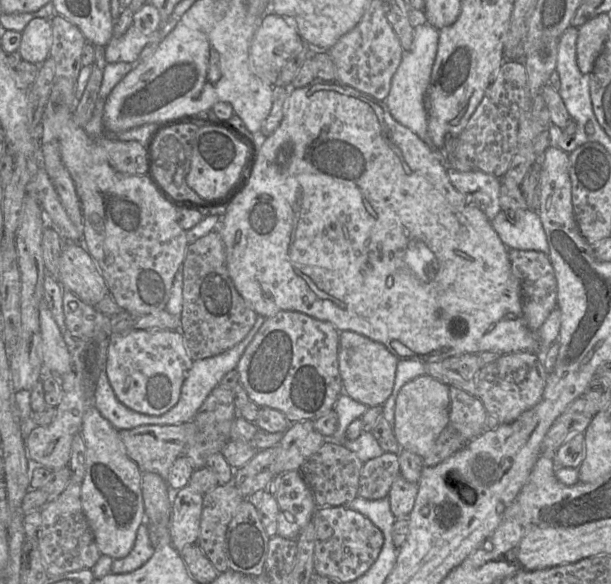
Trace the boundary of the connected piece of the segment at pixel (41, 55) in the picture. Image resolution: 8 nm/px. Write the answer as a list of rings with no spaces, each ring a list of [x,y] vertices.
[[[34,18],[21,32],[18,52],[24,61],[41,65],[50,57],[52,41],[50,19]]]

